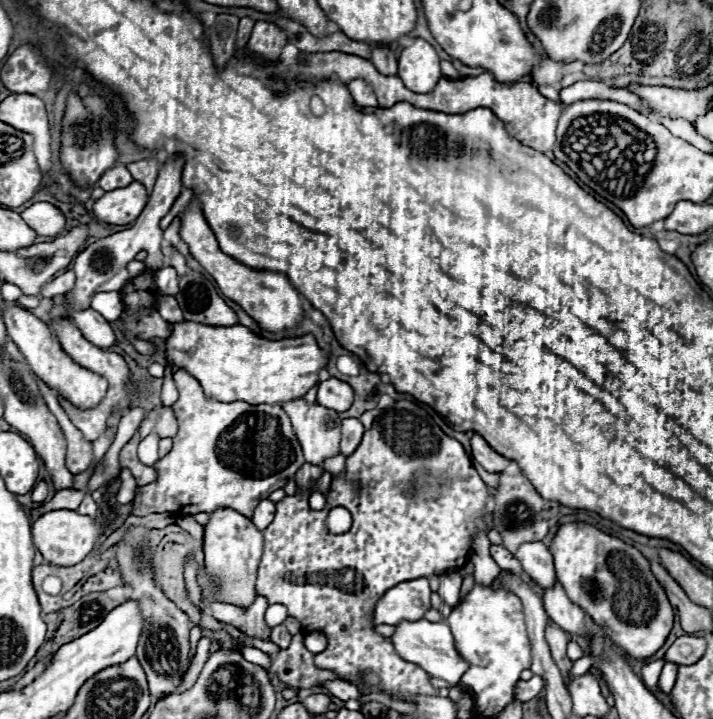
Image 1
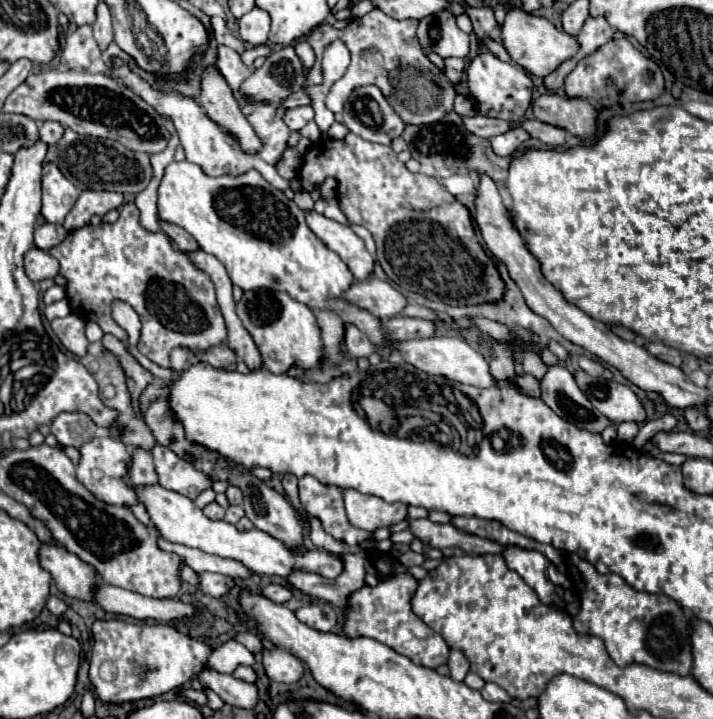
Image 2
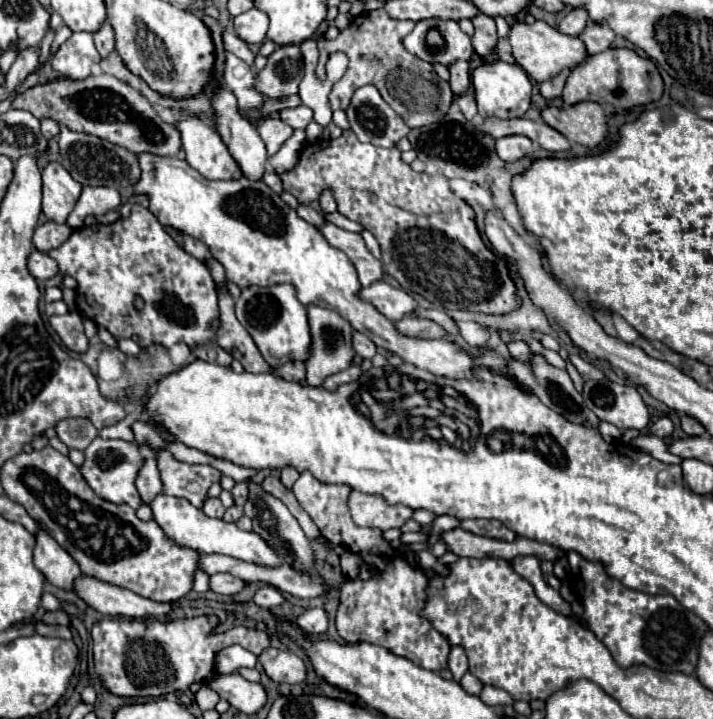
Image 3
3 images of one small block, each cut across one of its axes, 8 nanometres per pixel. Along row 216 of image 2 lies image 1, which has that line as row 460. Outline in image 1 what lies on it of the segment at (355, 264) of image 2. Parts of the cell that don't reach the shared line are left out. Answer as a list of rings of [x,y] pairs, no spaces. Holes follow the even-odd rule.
[[[304,398],[286,402],[282,408],[290,416],[308,464],[320,466],[324,460],[340,454],[342,420],[338,412],[318,404],[310,406]]]

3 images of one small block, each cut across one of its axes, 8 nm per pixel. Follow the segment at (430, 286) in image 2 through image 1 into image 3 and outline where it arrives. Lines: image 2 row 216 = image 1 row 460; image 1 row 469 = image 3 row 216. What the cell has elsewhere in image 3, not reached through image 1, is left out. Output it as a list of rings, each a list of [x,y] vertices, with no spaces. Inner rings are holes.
[[[344,130],[342,136],[336,140],[322,138],[314,144],[308,144],[300,152],[296,168],[282,174],[280,178],[284,182],[284,190],[294,194],[302,204],[318,200],[324,188],[332,188],[338,212],[362,224],[376,236],[382,250],[384,270],[404,290],[416,292],[428,302],[444,306],[448,310],[506,314],[520,306],[520,300],[516,298],[516,286],[508,274],[506,260],[500,260],[482,242],[474,222],[474,210],[450,190],[444,176],[414,172],[406,162],[400,160],[400,152],[396,148],[378,148],[374,144],[364,144],[354,136],[352,130]]]

